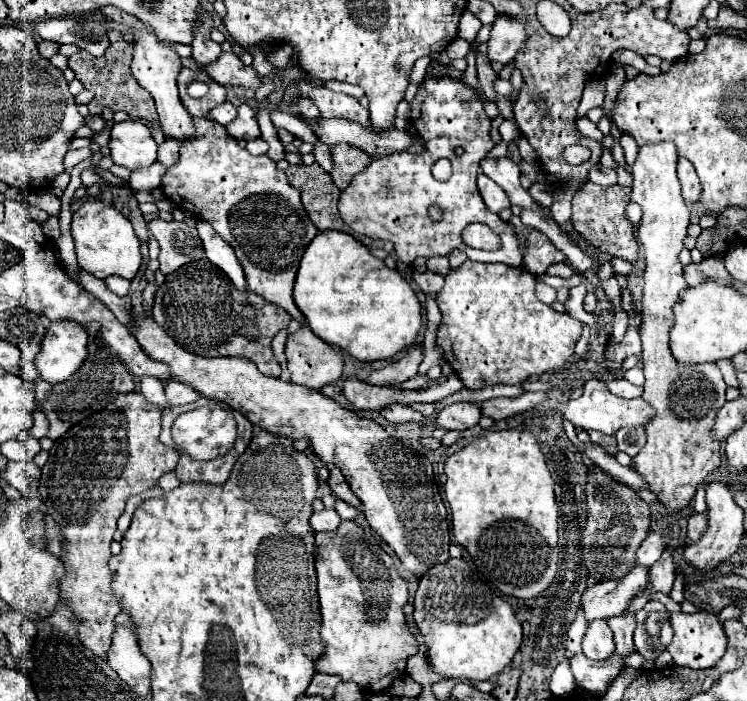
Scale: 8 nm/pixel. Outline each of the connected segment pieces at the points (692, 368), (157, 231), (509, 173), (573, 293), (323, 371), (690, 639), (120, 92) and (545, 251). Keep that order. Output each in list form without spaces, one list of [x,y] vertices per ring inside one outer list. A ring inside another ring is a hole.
[[[657,143],[657,145],[645,145],[639,149],[639,157],[633,163],[633,191],[631,201],[639,203],[643,209],[643,219],[639,223],[637,239],[639,245],[645,251],[645,287],[643,287],[643,327],[641,327],[641,341],[643,341],[643,353],[641,363],[645,371],[645,391],[643,399],[655,407],[653,421],[645,427],[647,431],[647,443],[645,447],[633,457],[635,471],[643,477],[647,489],[659,499],[659,503],[665,505],[665,509],[673,515],[683,511],[691,499],[695,497],[695,489],[699,483],[703,483],[719,465],[721,465],[721,445],[713,443],[711,439],[711,427],[717,417],[719,407],[725,405],[725,381],[715,363],[703,363],[703,365],[679,365],[669,349],[669,331],[673,325],[673,307],[681,303],[681,295],[687,289],[687,283],[683,279],[683,267],[679,263],[679,251],[683,249],[683,239],[687,237],[687,225],[689,225],[689,209],[681,197],[681,185],[675,173],[677,165],[677,151],[673,143]]]
[[[153,219],[149,223],[149,231],[159,241],[161,247],[159,263],[163,275],[173,273],[175,269],[179,269],[189,261],[197,261],[205,257],[197,229],[187,223],[177,223],[177,221],[167,223],[163,219]]]
[[[487,157],[481,161],[481,169],[489,179],[493,179],[499,187],[507,191],[511,205],[521,205],[541,211],[541,207],[535,205],[531,195],[519,185],[519,165],[513,163],[509,157],[497,157],[497,159]]]
[[[583,285],[573,287],[573,289],[569,291],[569,299],[565,301],[565,313],[571,315],[571,317],[575,317],[575,319],[579,319],[581,323],[587,323],[589,327],[595,327],[597,317],[585,313],[585,309],[583,309],[583,297],[585,297],[585,293],[587,293],[587,291],[585,291]]]
[[[301,327],[287,339],[285,355],[289,361],[291,381],[297,385],[321,389],[323,385],[335,383],[341,377],[341,355],[307,327]]]
[[[701,611],[695,615],[673,613],[671,625],[673,625],[675,635],[673,635],[673,641],[667,647],[667,651],[671,653],[675,665],[689,667],[689,669],[709,669],[723,657],[723,653],[727,649],[727,635],[723,631],[723,625],[719,623],[719,619],[713,613],[709,613],[709,611]]]
[[[111,37],[111,47],[103,57],[93,57],[89,53],[75,53],[69,57],[69,67],[75,71],[75,77],[83,83],[85,89],[93,91],[95,97],[89,103],[89,113],[99,115],[105,107],[113,111],[127,111],[131,119],[147,119],[157,121],[157,111],[153,97],[131,77],[131,57],[133,57],[133,45],[125,41],[123,37]]]
[[[537,229],[527,235],[527,251],[523,257],[523,267],[535,276],[546,273],[549,266],[564,262],[567,257],[555,249],[555,245]]]

